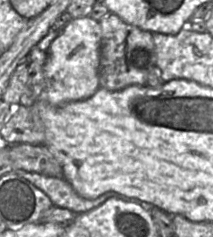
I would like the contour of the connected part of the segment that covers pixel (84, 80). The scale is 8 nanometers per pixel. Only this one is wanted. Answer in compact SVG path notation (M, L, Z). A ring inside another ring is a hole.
M90 16L71 18L49 47L48 58L43 66L45 75L43 98L51 105L58 106L91 97L101 87L100 48L100 22Z

